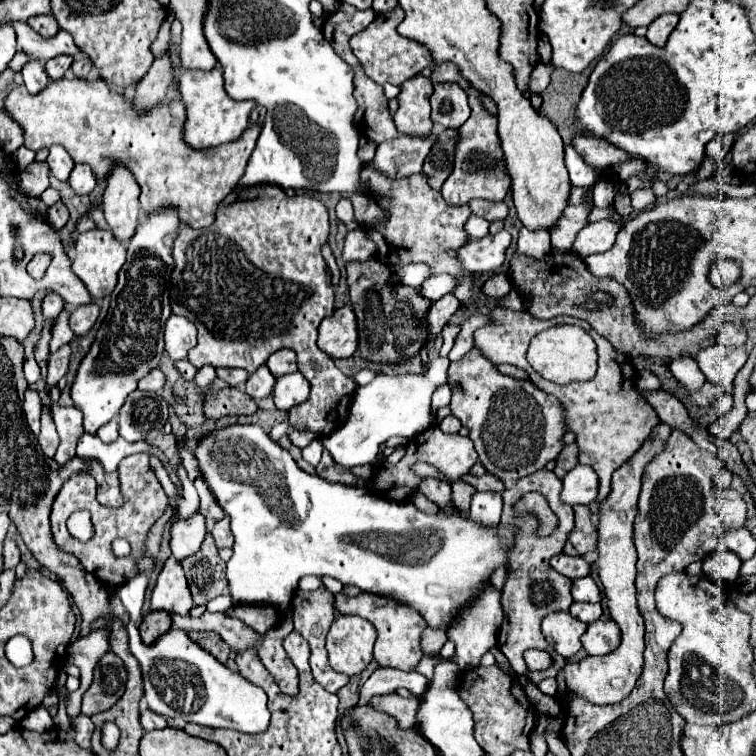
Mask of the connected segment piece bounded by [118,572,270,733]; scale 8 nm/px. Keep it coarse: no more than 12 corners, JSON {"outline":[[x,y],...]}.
{"outline":[[149,577],[118,595],[146,705],[164,717],[262,733],[266,693],[184,629],[138,635]]}

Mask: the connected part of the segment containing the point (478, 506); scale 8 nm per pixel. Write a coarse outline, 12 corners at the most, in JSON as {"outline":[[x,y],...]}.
{"outline":[[476,493],[470,519],[496,525],[502,513],[500,493]]}

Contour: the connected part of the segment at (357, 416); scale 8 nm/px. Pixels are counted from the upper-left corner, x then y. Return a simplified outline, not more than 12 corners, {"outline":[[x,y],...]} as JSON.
{"outline":[[424,373],[376,375],[356,389],[346,421],[322,439],[336,463],[376,461],[380,445],[432,421],[446,383]]}

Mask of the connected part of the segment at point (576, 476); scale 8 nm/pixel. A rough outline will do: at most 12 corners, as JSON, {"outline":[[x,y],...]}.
{"outline":[[576,465],[566,473],[560,497],[588,505],[598,493],[594,469]]}

